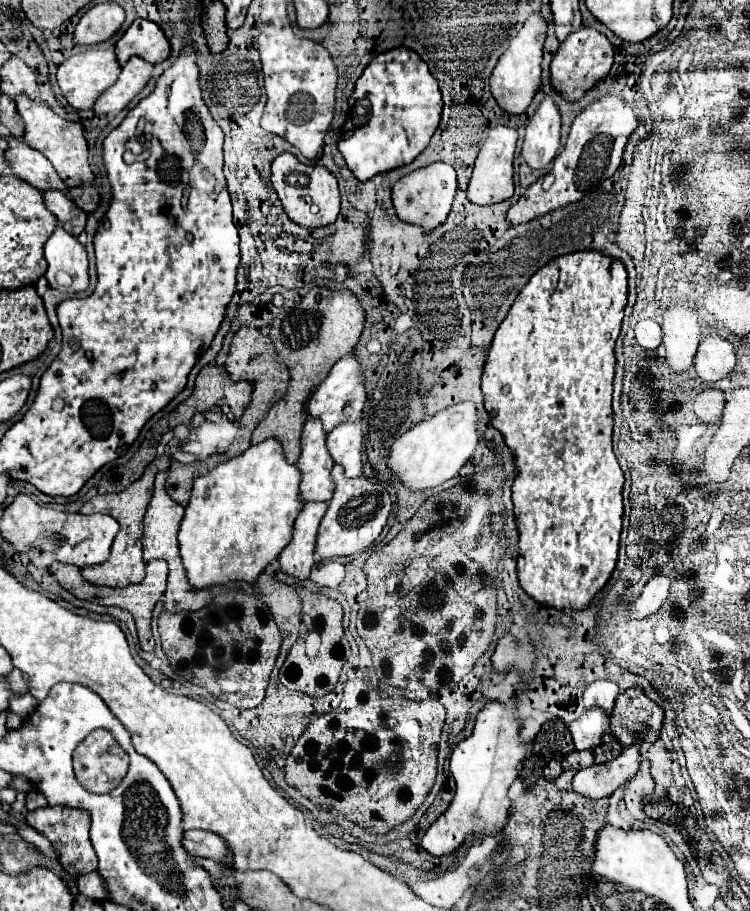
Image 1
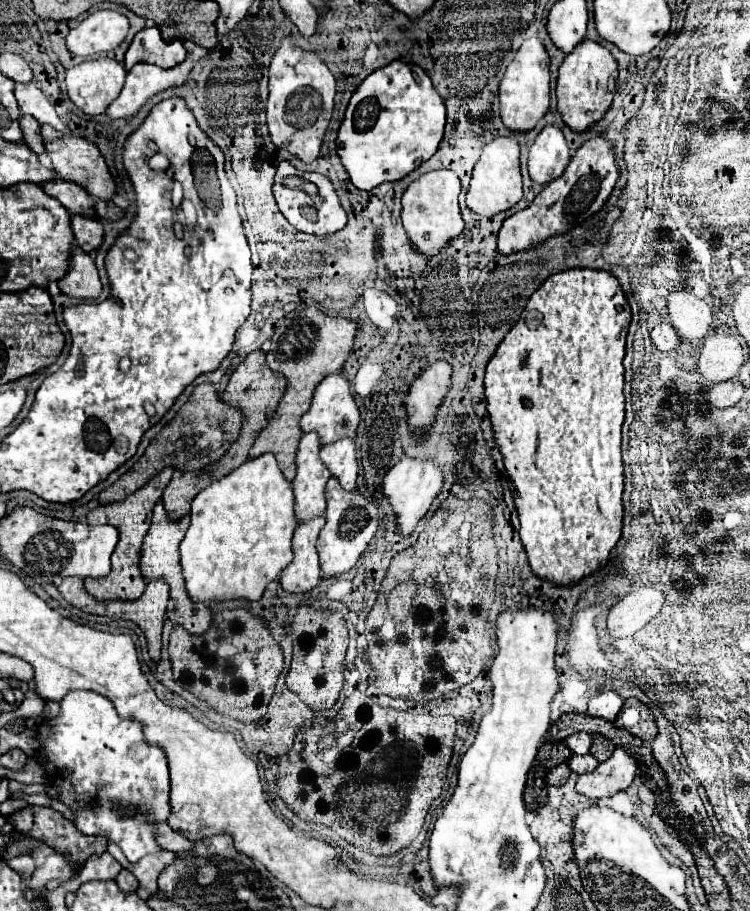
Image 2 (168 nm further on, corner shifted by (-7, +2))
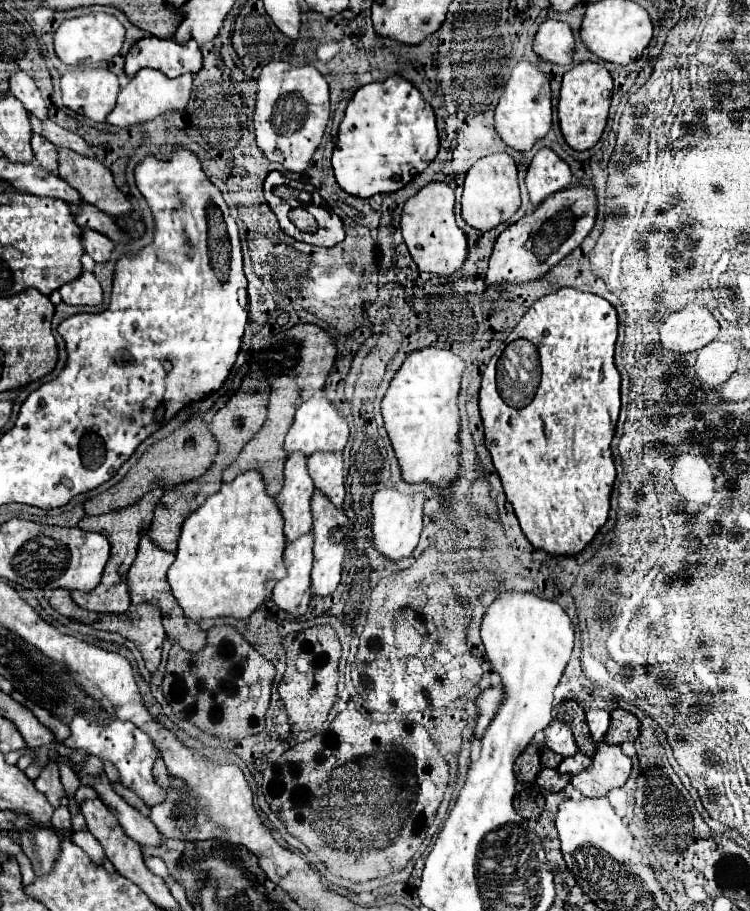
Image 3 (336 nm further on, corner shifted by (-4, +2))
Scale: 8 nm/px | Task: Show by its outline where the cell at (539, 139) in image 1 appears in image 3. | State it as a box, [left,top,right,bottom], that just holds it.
[525,147,573,205]

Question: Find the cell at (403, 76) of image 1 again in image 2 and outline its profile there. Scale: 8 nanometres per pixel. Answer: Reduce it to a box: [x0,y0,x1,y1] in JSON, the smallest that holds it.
[336,61,446,191]

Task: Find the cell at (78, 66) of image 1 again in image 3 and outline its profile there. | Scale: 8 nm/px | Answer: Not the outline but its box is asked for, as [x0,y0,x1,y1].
[61,69,119,121]

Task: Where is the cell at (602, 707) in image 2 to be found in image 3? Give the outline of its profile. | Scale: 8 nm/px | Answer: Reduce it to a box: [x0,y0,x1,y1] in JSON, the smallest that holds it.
[587,709,609,741]

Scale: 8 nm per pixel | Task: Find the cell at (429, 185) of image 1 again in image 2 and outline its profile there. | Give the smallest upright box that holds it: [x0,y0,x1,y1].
[402,169,464,257]

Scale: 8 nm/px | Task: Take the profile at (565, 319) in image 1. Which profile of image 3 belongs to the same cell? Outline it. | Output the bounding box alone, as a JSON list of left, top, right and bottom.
[481,287,621,557]

